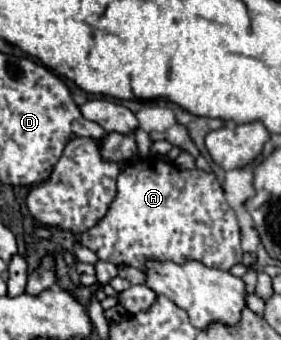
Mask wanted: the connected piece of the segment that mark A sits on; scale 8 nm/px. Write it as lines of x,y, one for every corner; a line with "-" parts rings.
141,159
131,165
123,165
117,177
117,197
111,203
109,213
89,231
81,235
81,243
97,253
99,259
111,261
115,265
131,265
143,269
145,259
175,261
185,263
197,259
207,267
229,271
241,261
241,235
235,211
225,199
225,193
213,173
193,169
183,171
163,159

